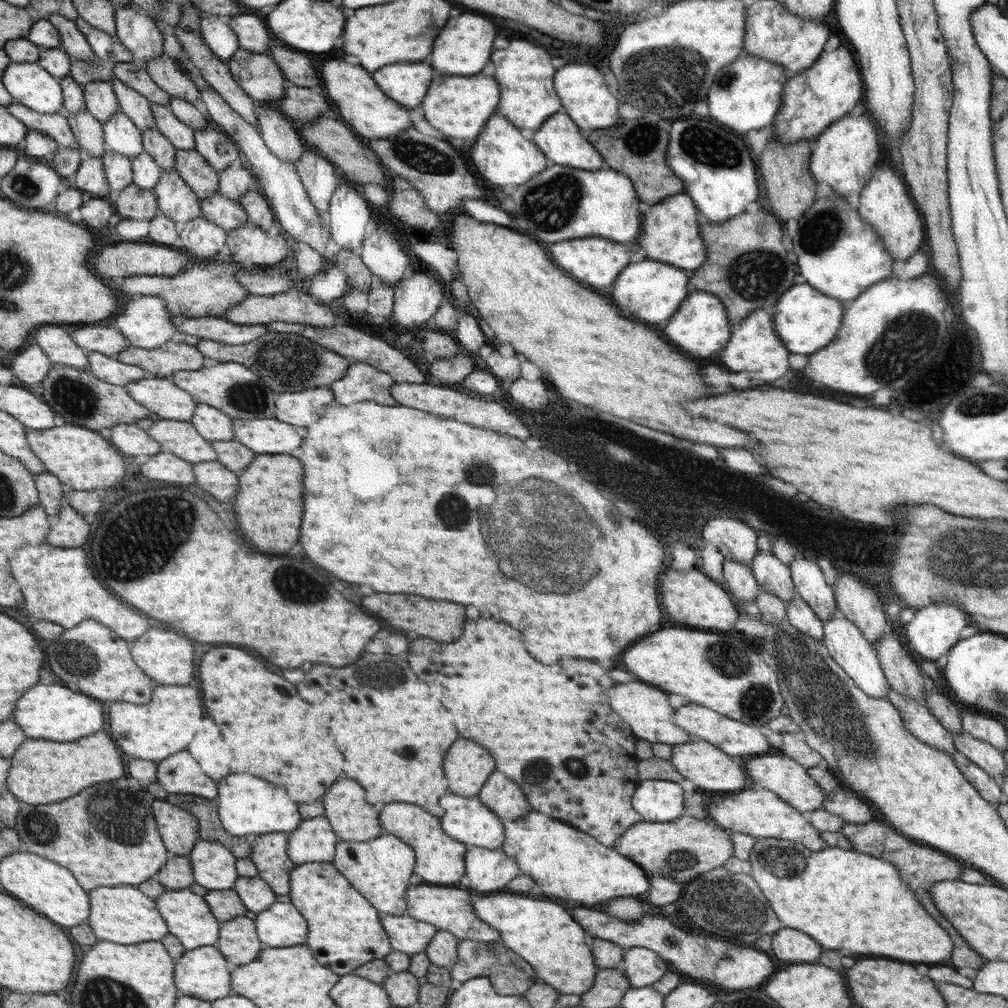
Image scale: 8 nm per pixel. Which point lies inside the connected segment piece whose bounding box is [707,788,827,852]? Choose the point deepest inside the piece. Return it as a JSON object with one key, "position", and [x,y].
{"position":[757,812]}

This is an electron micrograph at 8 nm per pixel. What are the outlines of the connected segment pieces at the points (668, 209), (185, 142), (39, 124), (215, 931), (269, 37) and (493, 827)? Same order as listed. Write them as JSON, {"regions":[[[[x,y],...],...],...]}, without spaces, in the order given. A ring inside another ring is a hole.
{"regions":[[[[686,192],[675,196],[670,196],[662,200],[659,204],[647,206],[648,210],[644,211],[644,228],[639,234],[639,239],[634,242],[646,251],[646,259],[659,261],[664,264],[671,264],[676,268],[696,271],[703,266],[704,260],[708,260],[708,248],[704,244],[702,237],[702,223],[700,210],[696,209],[696,204]]],[[[151,103],[155,117],[155,128],[165,136],[178,150],[192,150],[195,147],[195,129],[179,119],[169,105]]],[[[16,102],[7,107],[16,118],[24,122],[24,126],[29,128],[29,130],[46,133],[52,140],[55,140],[59,146],[64,148],[79,148],[79,144],[76,142],[76,137],[64,113],[36,112]]],[[[189,888],[166,889],[158,898],[155,898],[155,903],[158,904],[160,916],[166,920],[172,936],[176,936],[180,940],[185,951],[218,944],[219,928],[222,924],[216,920],[206,897],[195,894]]],[[[246,12],[232,15],[229,25],[236,34],[239,48],[253,53],[267,53],[276,44],[276,38],[271,34],[262,19],[256,14]]],[[[449,792],[441,798],[439,804],[440,809],[444,811],[443,816],[439,817],[440,824],[448,836],[462,844],[492,851],[502,848],[504,839],[506,839],[503,821],[492,810],[488,809],[484,802],[480,801],[478,795],[468,798],[456,796]]]]}

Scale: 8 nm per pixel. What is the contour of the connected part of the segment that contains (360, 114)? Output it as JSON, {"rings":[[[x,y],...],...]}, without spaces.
{"rings":[[[324,60],[317,66],[319,77],[324,87],[324,95],[338,110],[337,116],[354,132],[364,139],[381,139],[394,136],[412,127],[408,109],[392,100],[384,93],[374,76],[360,65],[346,63],[344,60]]]}

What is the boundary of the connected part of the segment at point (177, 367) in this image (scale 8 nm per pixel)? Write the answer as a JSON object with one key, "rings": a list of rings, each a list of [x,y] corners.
{"rings":[[[181,339],[164,343],[160,348],[148,350],[128,345],[115,358],[124,364],[143,368],[152,377],[170,379],[176,371],[200,370],[204,355]]]}

